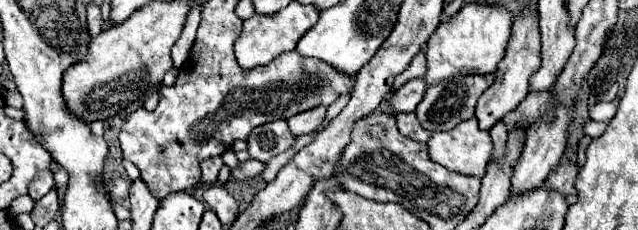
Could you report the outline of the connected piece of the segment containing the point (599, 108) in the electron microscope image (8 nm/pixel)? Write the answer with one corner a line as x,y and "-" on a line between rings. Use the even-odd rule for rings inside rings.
610,101
610,103
596,103
590,109
590,119
594,119
594,121
610,121
614,117
616,109
618,109
618,105
614,101

